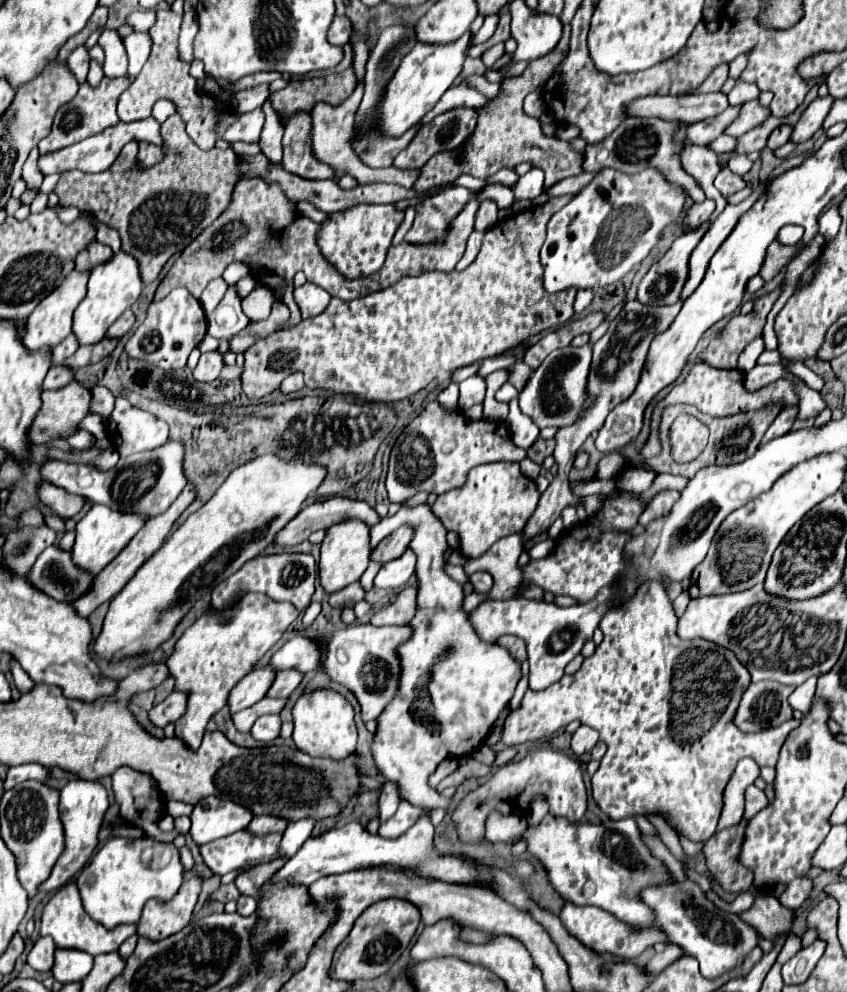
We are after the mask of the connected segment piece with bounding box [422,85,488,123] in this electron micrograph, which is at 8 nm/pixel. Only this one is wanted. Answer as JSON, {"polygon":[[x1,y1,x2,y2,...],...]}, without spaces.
{"polygon":[[452,85,444,95,442,95,442,99,438,101,438,105,434,107,434,111,430,111,430,113,426,113,426,117,422,119,422,123,430,123,436,115,440,115,440,113,446,113,446,111,450,111,450,109,456,109,456,107,474,107,474,109,478,109,478,107,482,107,482,105,486,105,486,97,482,97,478,91,474,91,474,89,470,89,470,87,466,87,466,85]]}

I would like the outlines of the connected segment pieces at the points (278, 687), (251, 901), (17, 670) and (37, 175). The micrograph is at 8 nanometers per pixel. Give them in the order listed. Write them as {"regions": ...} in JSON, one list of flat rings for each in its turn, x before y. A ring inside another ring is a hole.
{"regions":[[[286,669,286,671,278,671,274,683,268,689,268,697,272,699,286,699,302,681,302,673,294,671,294,669]],[[248,895,238,897,238,913,240,915,252,915,256,909,258,909,258,899,256,897,248,897]],[[12,661,10,663,12,665,12,677,14,677,14,683,16,683,16,687,18,687,18,691,24,695,24,693,28,693,36,683,30,679,30,675,18,665,18,661]],[[32,149,28,159,26,159,26,163,24,163,22,177,28,183,28,189,38,189,42,185,42,179,44,179,44,175,42,175,42,171,38,167,38,157,40,157,38,149]]]}

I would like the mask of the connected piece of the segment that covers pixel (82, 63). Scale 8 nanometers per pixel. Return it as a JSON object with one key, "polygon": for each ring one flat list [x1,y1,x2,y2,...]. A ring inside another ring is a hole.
{"polygon":[[78,47,70,59,68,59,68,69,72,71,72,75,76,77,76,81,82,85,86,81,86,73,88,73,88,51,86,47]]}

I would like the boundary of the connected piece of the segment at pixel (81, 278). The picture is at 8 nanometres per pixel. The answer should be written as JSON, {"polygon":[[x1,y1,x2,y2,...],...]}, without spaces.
{"polygon":[[74,271,66,277,66,281,62,281,62,285,58,285,58,289,54,289,46,299,40,301,40,305,30,313,22,329,22,343,26,349,30,351,40,351,44,347,52,349,72,333,72,313,86,295,86,283,88,283,88,273]]}

